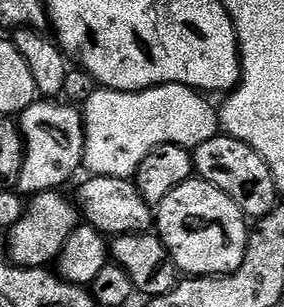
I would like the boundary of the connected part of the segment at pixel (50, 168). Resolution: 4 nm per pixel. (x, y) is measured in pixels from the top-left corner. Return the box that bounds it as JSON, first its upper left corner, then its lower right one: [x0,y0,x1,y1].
[17,98,85,198]

